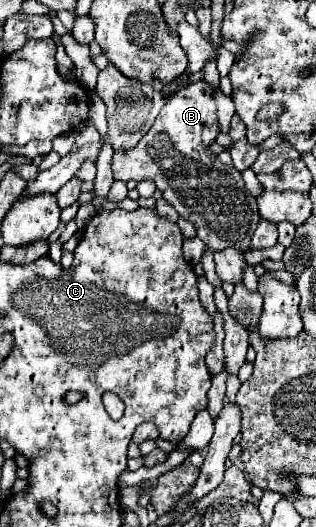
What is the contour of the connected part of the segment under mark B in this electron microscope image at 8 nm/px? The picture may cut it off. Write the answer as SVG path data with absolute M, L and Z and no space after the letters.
M205 80L193 82L187 88L167 98L167 104L159 112L155 124L133 148L113 154L113 162L111 162L113 178L121 182L153 180L157 190L179 212L179 216L197 224L197 236L213 252L219 252L225 248L237 248L245 252L249 250L253 230L257 228L257 222L259 222L257 198L245 190L241 172L221 172L225 166L217 160L217 156L213 156L209 148L217 136L219 136L219 122L217 122L217 104L213 100L213 88Z

